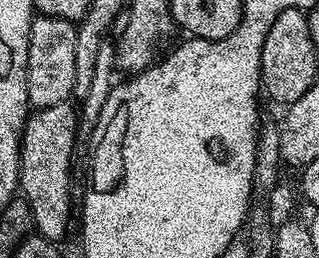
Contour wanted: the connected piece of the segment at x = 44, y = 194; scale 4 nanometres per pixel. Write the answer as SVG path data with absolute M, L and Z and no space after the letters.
M58 102L58 106L46 106L45 108L37 108L29 115L27 122L24 123L24 137L20 140L20 183L19 191L22 193L23 199L28 201L30 210L32 211L32 222L35 231L43 236L45 240L60 242L60 239L68 232L68 223L73 223L74 212L72 216L72 151L76 148L76 112L72 109L73 105L69 102Z

